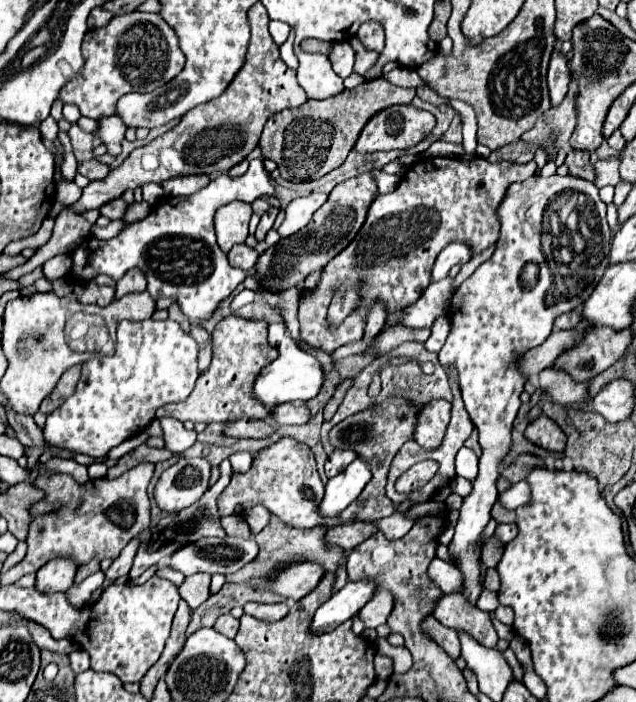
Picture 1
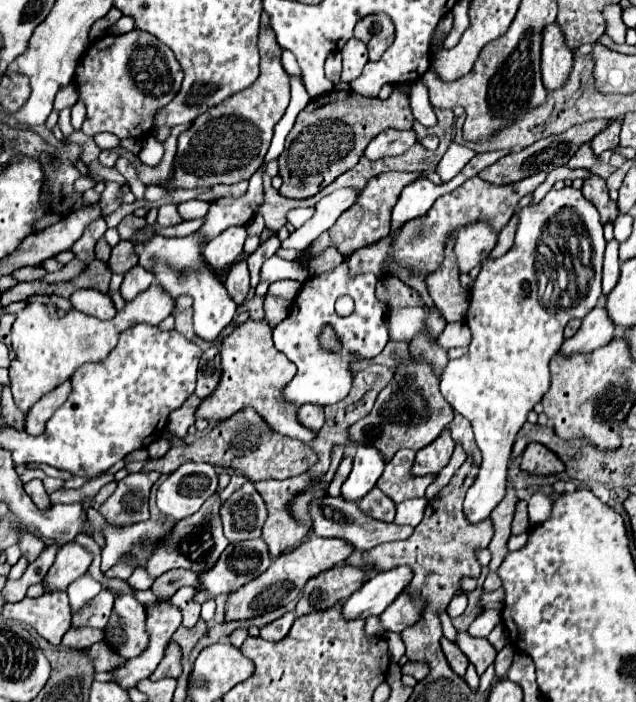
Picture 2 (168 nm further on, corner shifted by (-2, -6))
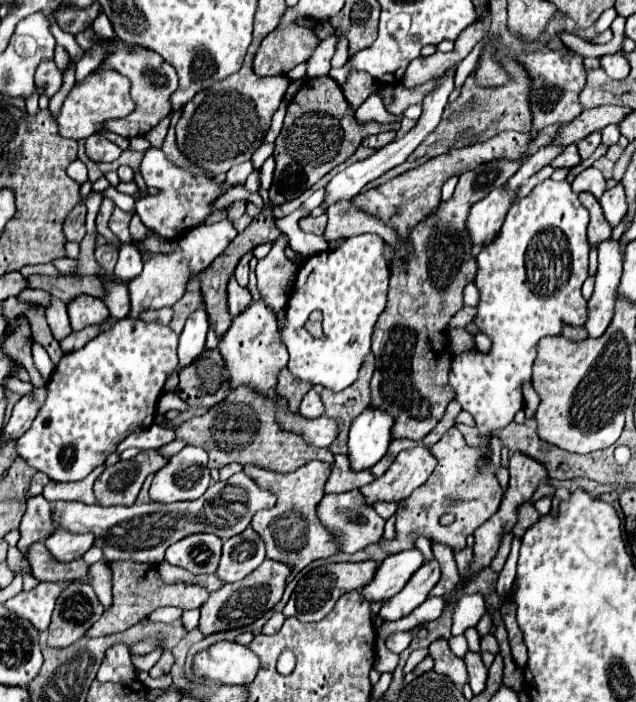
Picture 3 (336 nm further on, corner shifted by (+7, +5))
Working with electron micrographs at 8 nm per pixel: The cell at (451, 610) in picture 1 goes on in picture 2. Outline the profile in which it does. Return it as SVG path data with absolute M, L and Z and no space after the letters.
M458 631L456 645L470 659L470 663L476 667L478 675L482 675L484 669L494 663L496 649L490 645L490 641L486 637L472 637L472 635L468 635L468 631Z

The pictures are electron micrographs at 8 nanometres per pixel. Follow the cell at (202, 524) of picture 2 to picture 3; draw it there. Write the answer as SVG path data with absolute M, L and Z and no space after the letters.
M193 534L167 548L165 560L191 574L213 574L221 558L221 540L211 534Z

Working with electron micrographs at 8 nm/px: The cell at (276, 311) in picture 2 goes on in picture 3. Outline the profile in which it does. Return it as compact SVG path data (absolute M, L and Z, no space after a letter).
M281 236L273 244L271 252L263 260L259 260L255 268L261 298L275 312L285 308L287 296L291 296L291 284L295 284L295 272L297 272L297 266L285 258L283 248L285 248L285 240Z

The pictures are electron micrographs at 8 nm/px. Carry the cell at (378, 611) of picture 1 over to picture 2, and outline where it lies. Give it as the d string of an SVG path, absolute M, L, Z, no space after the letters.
M398 595L380 615L382 627L386 631L400 633L402 629L410 627L420 619L424 603L422 601L412 601L410 595Z

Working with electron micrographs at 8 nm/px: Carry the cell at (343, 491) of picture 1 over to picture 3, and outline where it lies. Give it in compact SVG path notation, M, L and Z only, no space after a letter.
M367 408L361 412L349 432L349 460L353 470L367 470L375 466L391 444L393 416L379 408Z

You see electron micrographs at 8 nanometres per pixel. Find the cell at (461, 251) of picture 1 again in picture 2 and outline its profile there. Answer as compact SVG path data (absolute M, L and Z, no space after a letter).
M474 223L460 229L454 243L454 255L460 273L470 273L476 265L480 265L496 245L496 239L496 233L486 223Z

